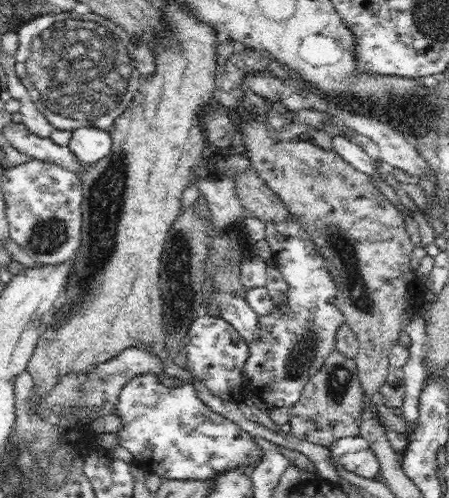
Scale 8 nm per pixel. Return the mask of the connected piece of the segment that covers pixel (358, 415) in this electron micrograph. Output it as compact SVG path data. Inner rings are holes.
M334 349L318 373L304 386L300 400L289 410L290 434L300 440L331 448L339 438L359 435L358 424L368 408L370 399L365 400L355 358Z

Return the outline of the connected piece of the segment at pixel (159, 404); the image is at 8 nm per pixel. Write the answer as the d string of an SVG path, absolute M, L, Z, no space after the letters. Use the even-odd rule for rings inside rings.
M144 374L138 375L132 378L124 388L120 391L118 395L118 400L115 406L115 414L120 416L122 422L122 428L117 432L117 437L119 444L130 451L133 456L133 460L147 472L152 472L157 474L161 479L170 479L170 480L184 480L184 479L198 479L204 480L209 479L214 476L216 473L226 471L230 468L237 468L238 465L250 464L250 462L260 462L262 451L260 447L256 444L254 437L250 436L247 432L244 432L244 429L240 428L233 420L222 416L220 413L208 408L198 397L194 385L187 383L181 387L166 387L158 381L158 375L154 374Z

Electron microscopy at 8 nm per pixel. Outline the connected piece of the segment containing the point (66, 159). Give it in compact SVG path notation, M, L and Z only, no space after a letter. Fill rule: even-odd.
M10 121L10 124L4 126L2 134L15 149L28 158L56 163L58 166L73 170L78 175L84 170L84 165L76 159L68 145L58 145L50 137L38 137L28 131L24 123Z

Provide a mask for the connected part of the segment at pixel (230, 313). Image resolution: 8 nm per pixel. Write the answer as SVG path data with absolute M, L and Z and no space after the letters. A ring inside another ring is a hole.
M228 293L212 294L220 310L220 317L228 321L247 342L258 338L258 315L248 305L244 298L238 298Z

